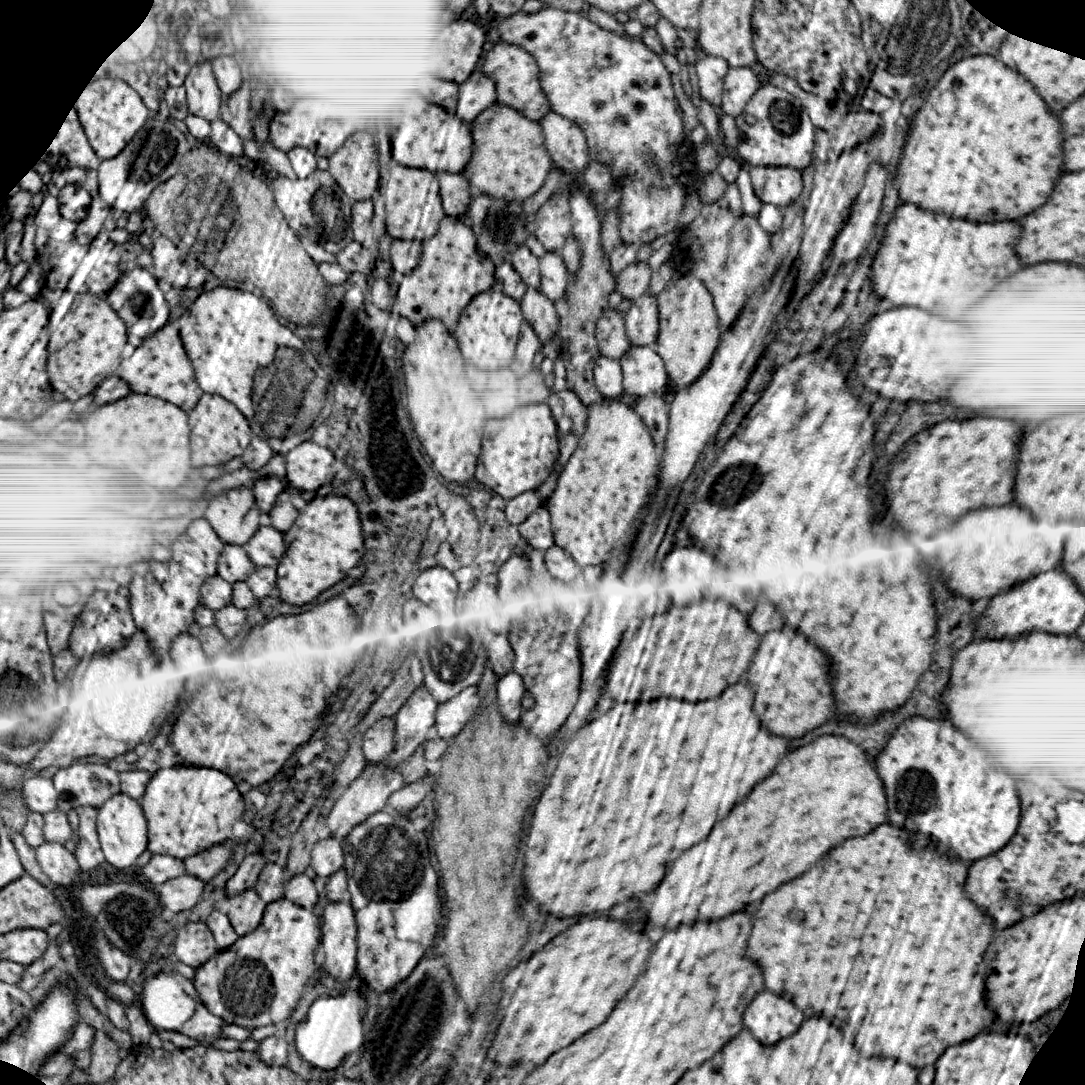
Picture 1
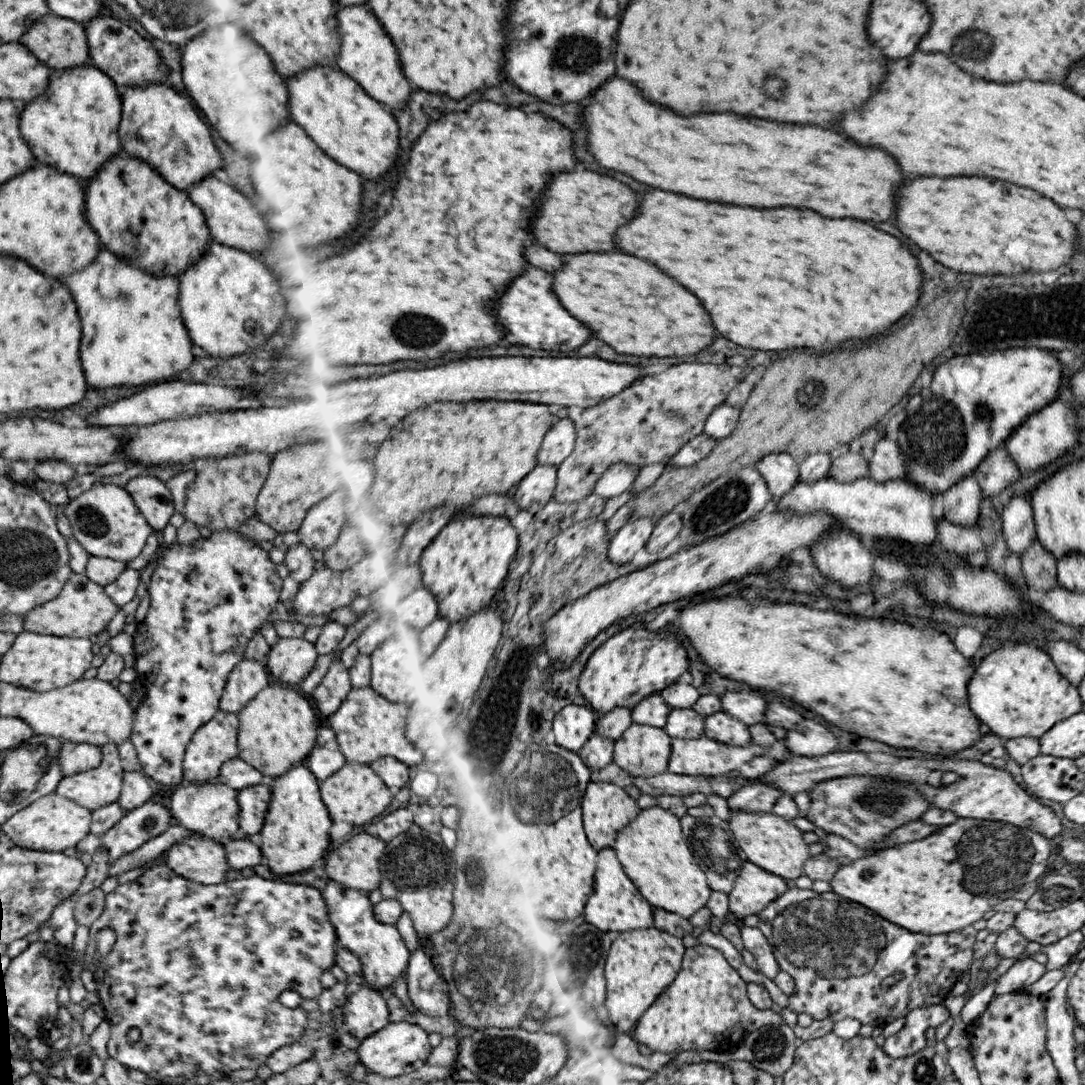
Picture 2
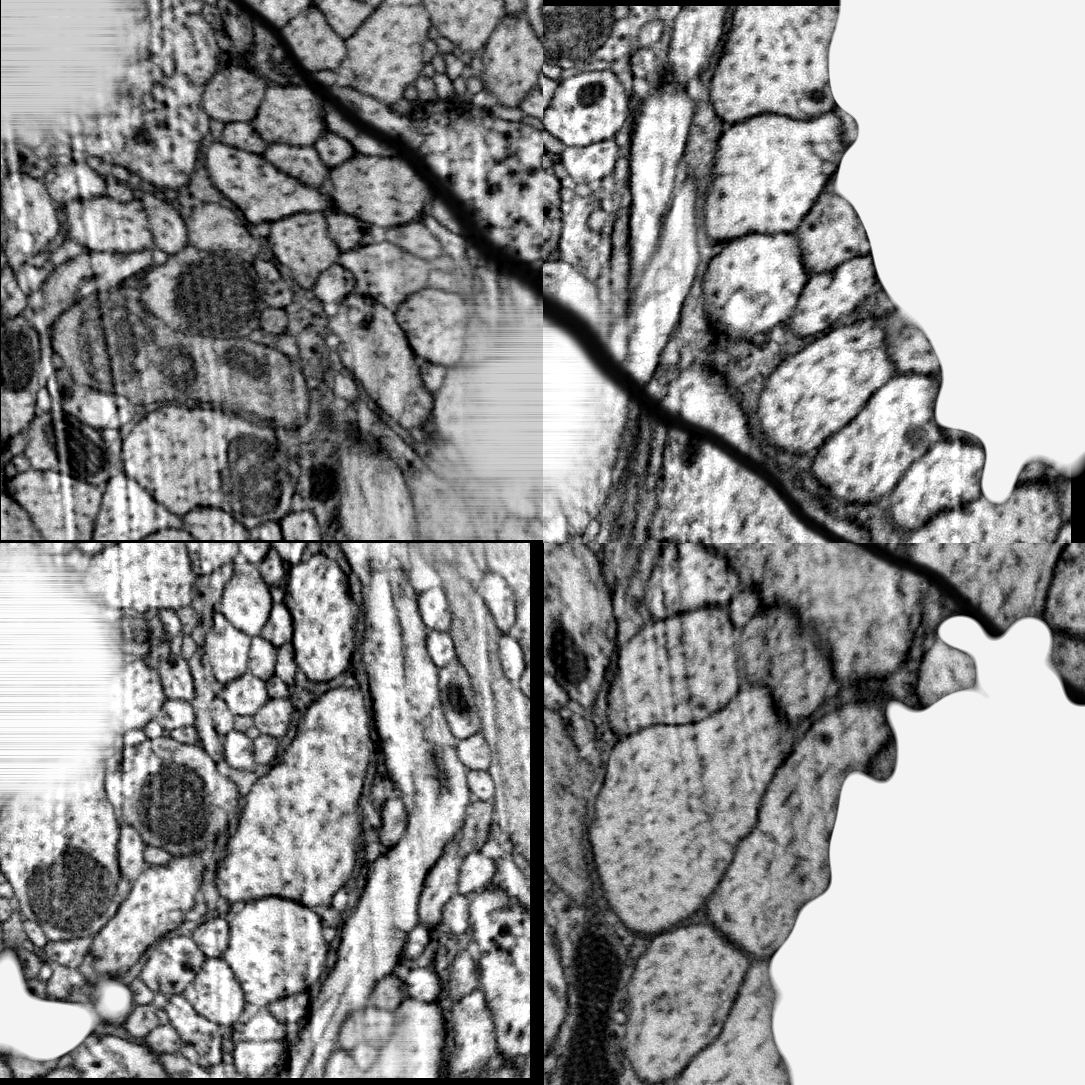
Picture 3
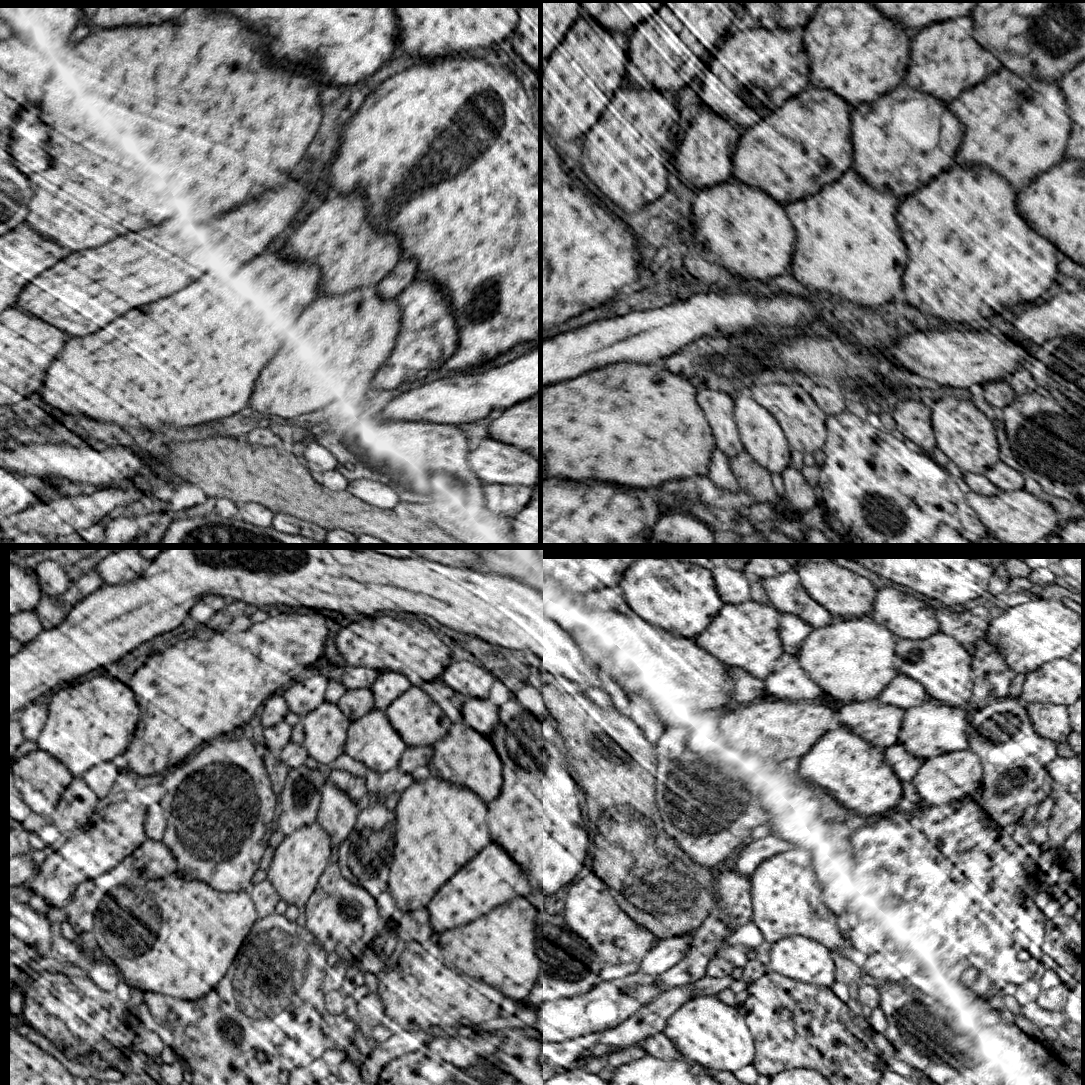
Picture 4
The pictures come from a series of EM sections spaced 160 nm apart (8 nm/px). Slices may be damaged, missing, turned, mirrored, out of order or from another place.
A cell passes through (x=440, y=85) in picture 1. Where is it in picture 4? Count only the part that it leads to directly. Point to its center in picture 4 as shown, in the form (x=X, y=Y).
(x=876, y=724)

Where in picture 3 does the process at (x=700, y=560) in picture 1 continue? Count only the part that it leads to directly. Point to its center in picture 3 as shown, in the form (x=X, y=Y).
(x=685, y=576)

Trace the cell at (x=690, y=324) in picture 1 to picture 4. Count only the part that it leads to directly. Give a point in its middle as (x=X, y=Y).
(x=800, y=419)

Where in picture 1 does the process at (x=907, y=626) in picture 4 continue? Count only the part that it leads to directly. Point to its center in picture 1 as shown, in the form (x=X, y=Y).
(x=565, y=145)

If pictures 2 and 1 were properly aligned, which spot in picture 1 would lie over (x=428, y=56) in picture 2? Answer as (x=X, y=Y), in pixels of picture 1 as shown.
(x=975, y=682)

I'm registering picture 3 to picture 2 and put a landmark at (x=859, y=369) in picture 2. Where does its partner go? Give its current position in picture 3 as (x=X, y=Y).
(x=577, y=837)

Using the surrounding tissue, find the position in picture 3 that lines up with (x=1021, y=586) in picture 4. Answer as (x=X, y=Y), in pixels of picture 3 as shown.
(x=431, y=88)

